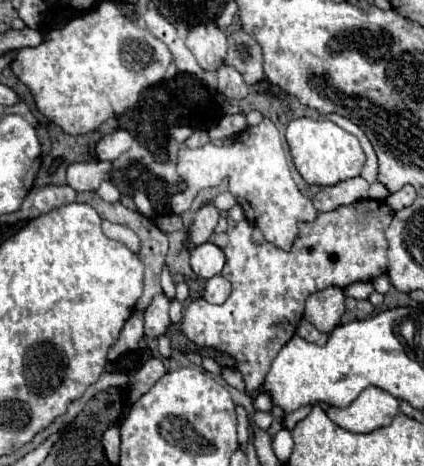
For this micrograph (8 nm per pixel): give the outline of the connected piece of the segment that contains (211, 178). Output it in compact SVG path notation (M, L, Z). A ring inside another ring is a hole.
M264 118L254 128L246 128L242 134L238 134L238 138L232 144L204 144L194 150L182 148L178 152L178 174L186 182L186 190L172 196L170 204L174 214L184 214L202 188L218 186L222 184L222 180L230 178L230 192L236 196L240 206L246 206L242 210L248 222L262 230L264 238L276 248L292 248L294 240L298 238L298 226L302 222L312 222L318 216L314 204L294 184L284 156L280 134L268 118Z

